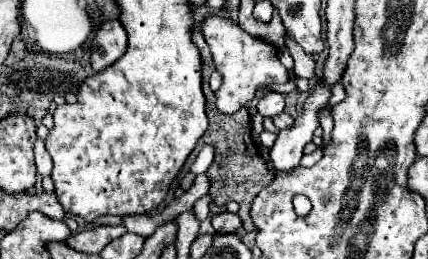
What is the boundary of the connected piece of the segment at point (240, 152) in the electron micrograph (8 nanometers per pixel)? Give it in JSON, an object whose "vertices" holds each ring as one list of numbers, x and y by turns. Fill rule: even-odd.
{"vertices":[[193,29,195,37,193,37,193,43,197,45,199,53,201,53,201,63,203,63,203,93,205,93,205,99,207,99,207,117,209,117,209,129,205,131,203,135,203,141,213,145,215,147,215,161,213,165,209,167,207,175,211,179,211,195,213,195,213,203,217,207,223,207,227,205,229,201,237,201,239,203,239,217,243,221,243,229,245,231,255,231,255,225,249,217,249,211,251,211,251,203,253,199,257,197,257,193,267,187,271,181,273,181,273,175,267,171,265,167,265,161,255,145,255,141,251,139,251,117,247,113,247,107,239,109,237,113,233,115,225,115,221,113,217,107,215,107,215,95,213,91,209,89,209,75,215,71,215,65,213,65,213,57,209,53,209,47,205,45,205,39,203,39,203,33,199,29],[197,33,201,33,201,41,197,37]]}

